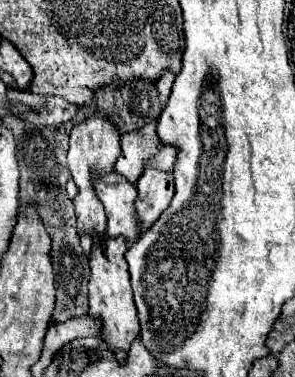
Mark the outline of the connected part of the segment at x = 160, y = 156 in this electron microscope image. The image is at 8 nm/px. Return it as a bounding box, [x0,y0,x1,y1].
[146,142,176,172]

